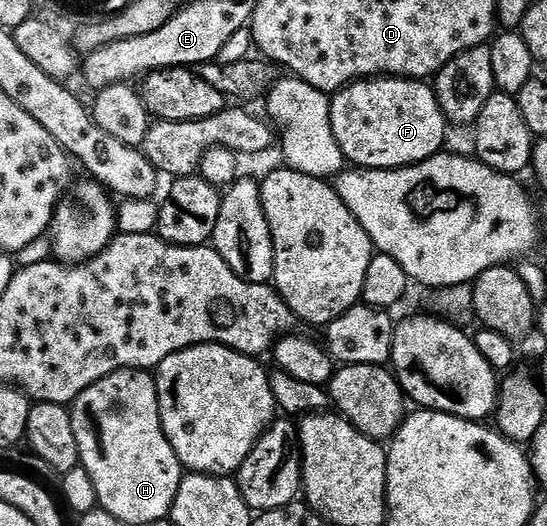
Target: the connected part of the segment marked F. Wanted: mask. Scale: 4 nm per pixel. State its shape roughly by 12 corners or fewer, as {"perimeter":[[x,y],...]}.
{"perimeter":[[366,78],[332,97],[358,168],[406,168],[446,147],[437,93]]}

